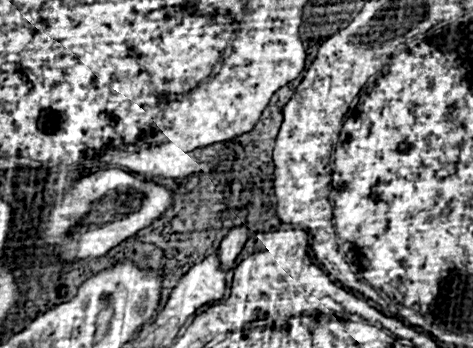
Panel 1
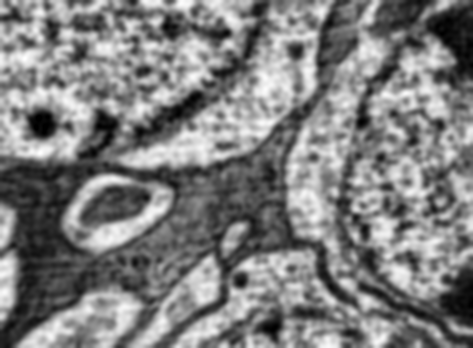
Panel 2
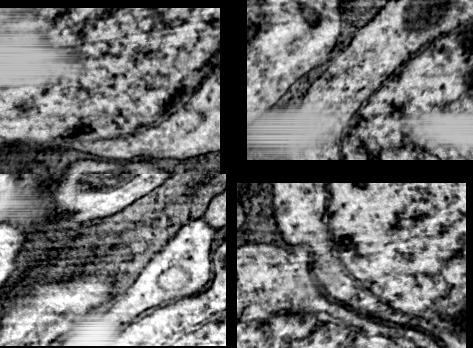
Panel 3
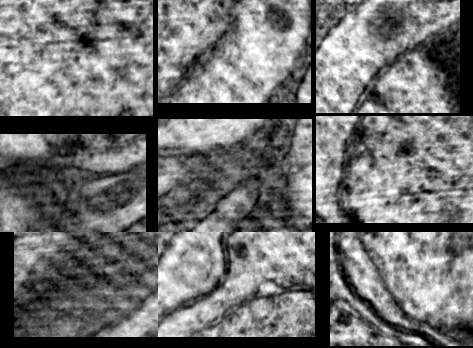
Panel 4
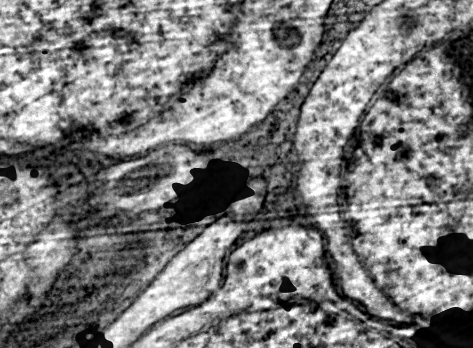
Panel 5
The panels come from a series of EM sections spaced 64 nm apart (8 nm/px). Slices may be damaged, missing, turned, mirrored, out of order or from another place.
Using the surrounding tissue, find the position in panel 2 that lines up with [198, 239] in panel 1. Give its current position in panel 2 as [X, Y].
[193, 247]

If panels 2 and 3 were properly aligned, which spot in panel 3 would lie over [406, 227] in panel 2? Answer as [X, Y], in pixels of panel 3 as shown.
[400, 242]

